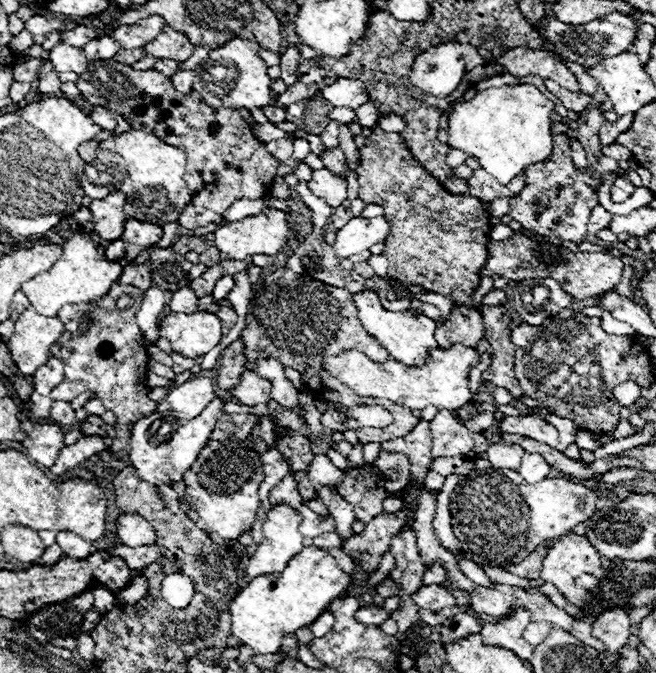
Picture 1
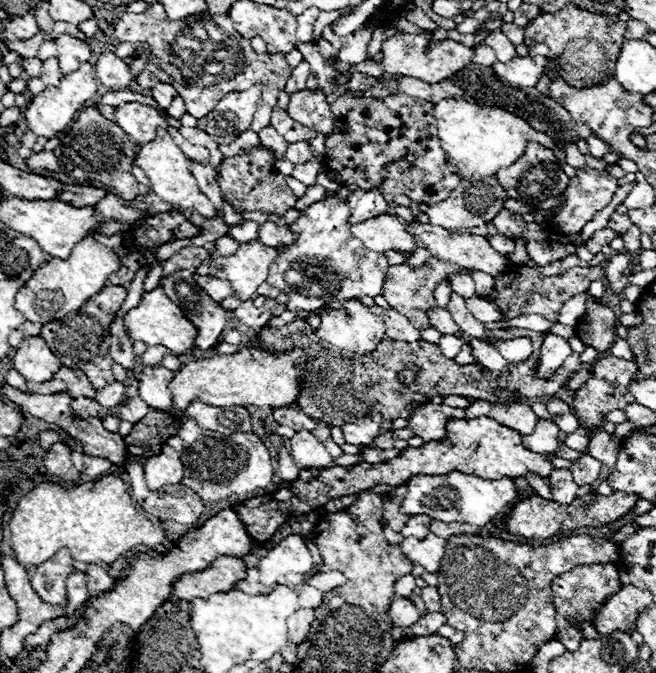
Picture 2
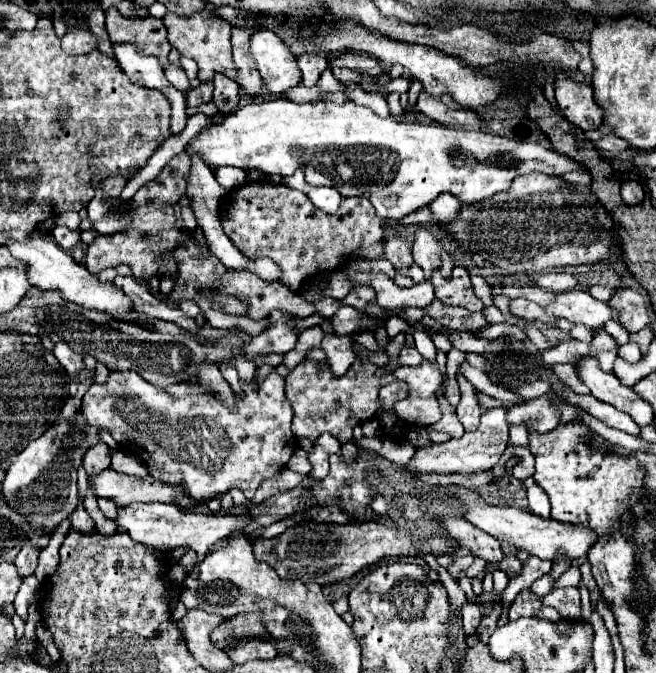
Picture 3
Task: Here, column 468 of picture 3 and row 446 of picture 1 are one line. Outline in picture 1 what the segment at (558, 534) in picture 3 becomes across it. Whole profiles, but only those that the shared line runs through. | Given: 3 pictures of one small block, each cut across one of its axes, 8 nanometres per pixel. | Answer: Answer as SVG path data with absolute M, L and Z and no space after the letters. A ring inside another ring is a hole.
M490 444L490 448L480 454L482 458L486 458L494 468L510 468L510 470L518 470L522 464L522 456L524 456L524 448L518 444Z

